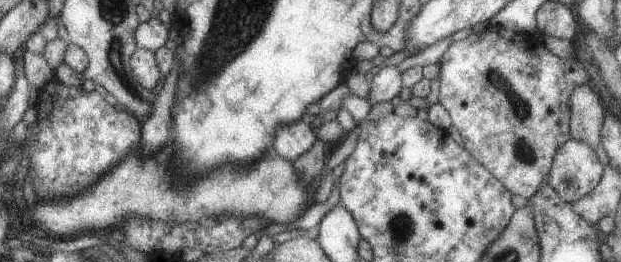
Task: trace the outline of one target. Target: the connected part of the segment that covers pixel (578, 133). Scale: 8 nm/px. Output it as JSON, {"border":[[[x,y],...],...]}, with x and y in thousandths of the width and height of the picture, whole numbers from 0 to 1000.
{"border":[[[932,324],[918,382],[919,527],[948,546],[955,573],[968,550],[968,477],[974,454],[974,397],[960,336],[952,324]]]}

